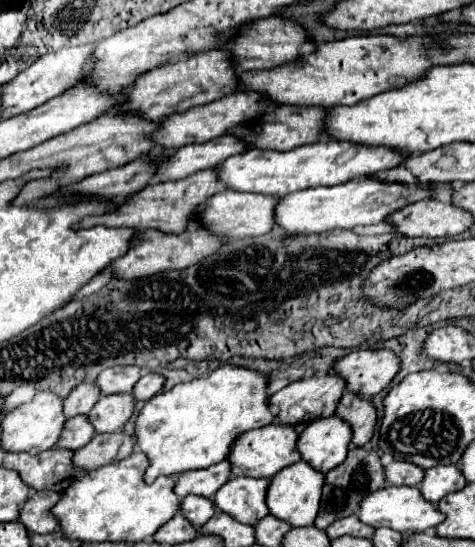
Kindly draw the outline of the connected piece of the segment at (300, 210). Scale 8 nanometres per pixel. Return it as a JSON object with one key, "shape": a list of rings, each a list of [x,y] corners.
{"shape":[[[350,180],[338,186],[318,186],[300,190],[294,194],[288,194],[280,198],[280,204],[276,204],[276,224],[290,236],[300,234],[324,234],[330,230],[354,230],[356,226],[366,224],[378,224],[394,210],[416,202],[430,198],[434,190],[420,190],[420,188],[408,188],[400,184],[384,184],[378,180]]]}

